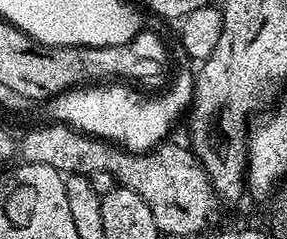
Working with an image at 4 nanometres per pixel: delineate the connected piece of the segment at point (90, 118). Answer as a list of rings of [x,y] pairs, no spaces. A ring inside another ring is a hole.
[[[191,64],[175,66],[166,88],[157,97],[147,97],[147,92],[133,87],[128,83],[97,83],[86,85],[79,89],[67,89],[47,102],[46,108],[53,122],[61,125],[70,125],[82,133],[88,133],[92,137],[103,137],[105,141],[111,141],[114,145],[123,145],[124,148],[132,150],[133,153],[142,153],[146,149],[152,149],[161,144],[169,136],[168,133],[176,125],[176,120],[183,118],[188,110],[192,108],[192,96],[196,86],[196,73]]]

